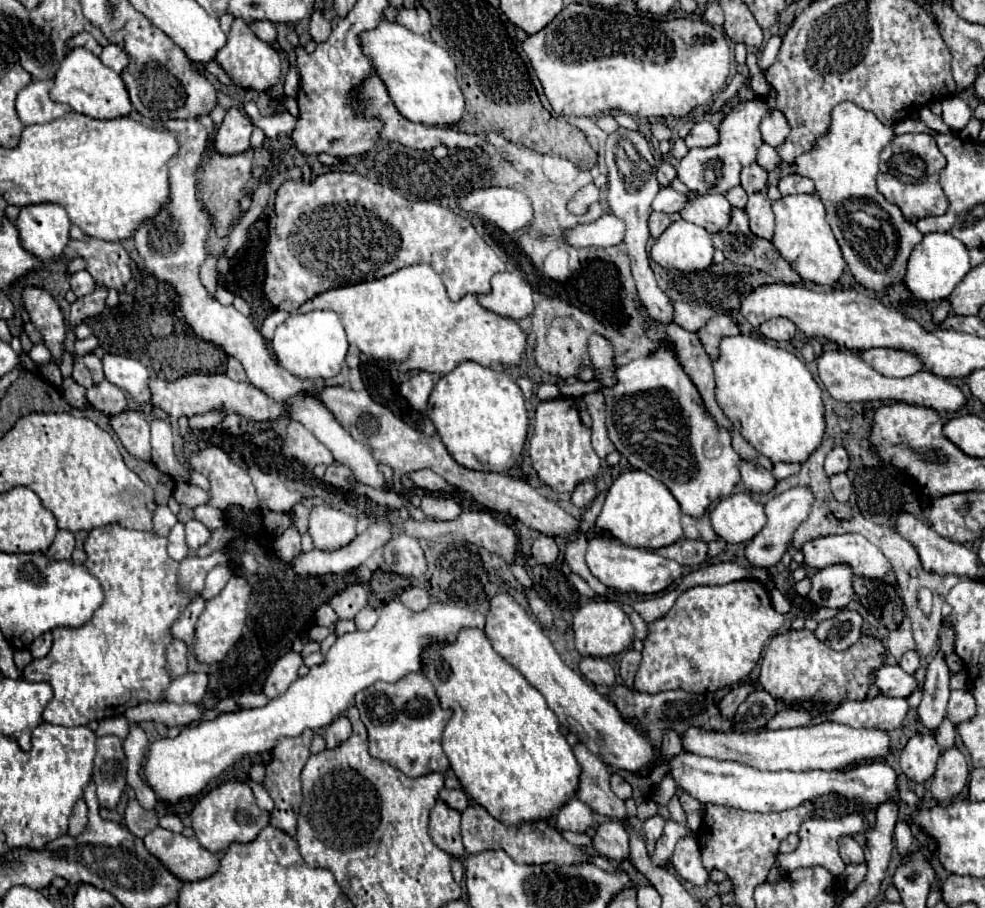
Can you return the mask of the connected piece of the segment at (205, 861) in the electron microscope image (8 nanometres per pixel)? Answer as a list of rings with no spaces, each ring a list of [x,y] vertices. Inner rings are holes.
[[[157,827],[145,837],[145,845],[167,865],[167,869],[171,869],[171,873],[183,881],[209,877],[219,869],[219,857],[203,849],[197,837],[185,837]]]

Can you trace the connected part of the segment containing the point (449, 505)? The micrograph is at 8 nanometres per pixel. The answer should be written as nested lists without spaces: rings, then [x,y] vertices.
[[[424,495],[421,498],[421,511],[433,521],[451,521],[462,512],[461,506],[453,499],[436,495]]]

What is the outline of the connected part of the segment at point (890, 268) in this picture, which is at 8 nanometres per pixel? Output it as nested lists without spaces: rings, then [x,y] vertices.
[[[839,103],[831,111],[827,133],[815,139],[811,151],[795,159],[795,173],[815,183],[815,195],[825,205],[827,223],[855,281],[873,291],[883,291],[903,281],[907,257],[923,239],[919,229],[903,217],[901,209],[877,191],[879,155],[891,137],[893,129],[883,125],[871,111],[851,103]]]

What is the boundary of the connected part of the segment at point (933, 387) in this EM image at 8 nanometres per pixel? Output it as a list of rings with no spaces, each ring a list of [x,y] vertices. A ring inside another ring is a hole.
[[[825,351],[817,359],[817,365],[819,365],[819,377],[825,383],[827,391],[831,393],[833,399],[839,399],[839,401],[847,401],[847,403],[851,401],[905,401],[913,405],[931,407],[935,411],[959,411],[965,405],[965,395],[957,385],[929,371],[919,371],[903,379],[891,379],[871,369],[863,359],[859,359],[851,351]]]

